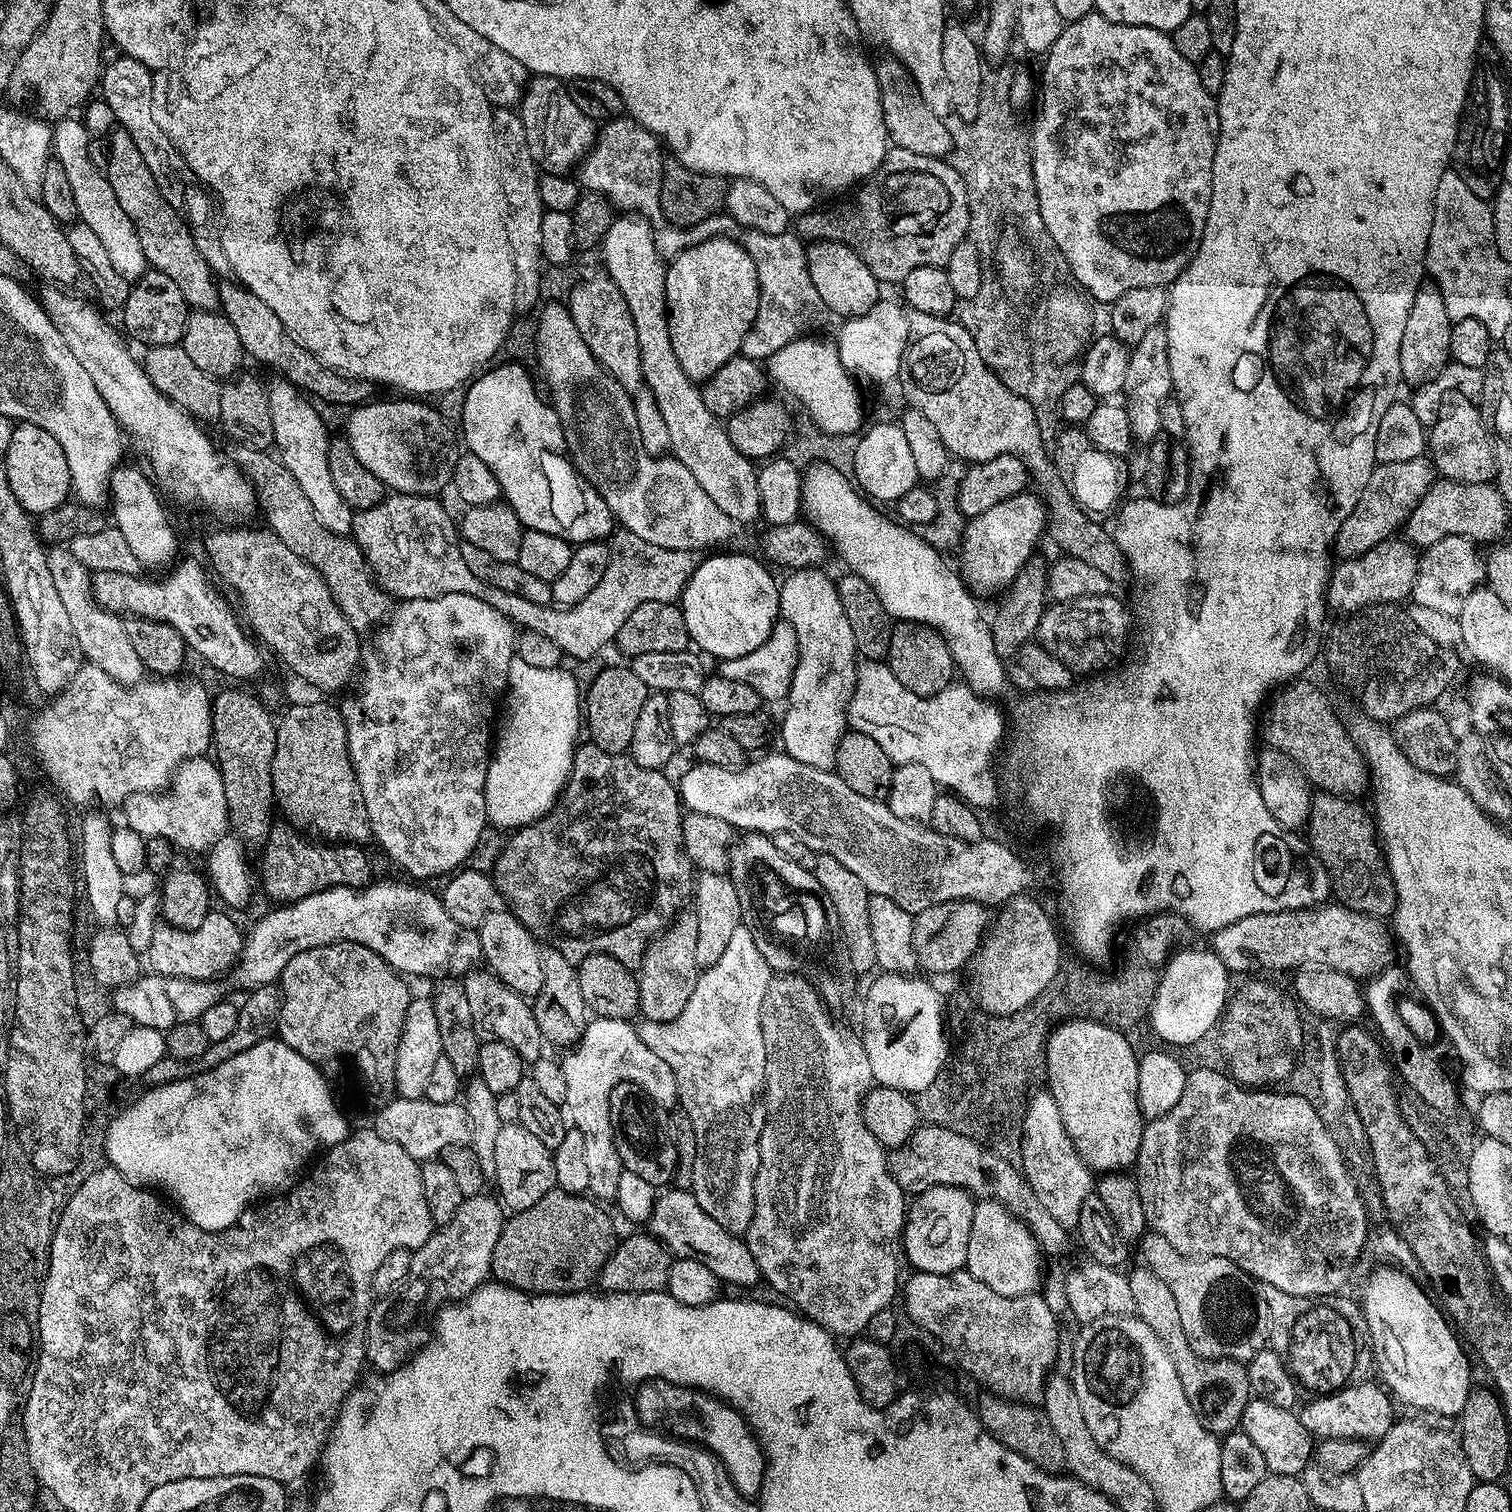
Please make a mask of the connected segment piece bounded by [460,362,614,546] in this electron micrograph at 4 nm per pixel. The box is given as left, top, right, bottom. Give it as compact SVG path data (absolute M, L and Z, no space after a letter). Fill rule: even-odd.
M500 362L497 368L491 368L481 371L467 385L469 388L464 396L464 409L460 412L464 444L468 447L465 449L471 455L482 458L486 466L490 466L490 474L498 478L503 499L512 507L514 514L518 514L525 529L554 534L573 546L607 541L614 532L614 517L610 506L606 506L598 490L594 490L594 486L590 486L590 482L586 482L586 478L576 471L567 455L550 452L554 448L565 448L562 426L551 403L543 395L540 397L536 393L536 388L528 377L529 369L515 362Z

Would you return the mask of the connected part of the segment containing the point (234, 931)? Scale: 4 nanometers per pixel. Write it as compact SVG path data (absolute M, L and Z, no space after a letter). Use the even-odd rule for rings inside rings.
M209 911L206 918L192 930L171 928L169 924L157 923L154 938L150 938L150 946L146 953L146 964L158 976L181 976L187 980L215 981L215 976L223 972L233 971L239 961L240 952L244 949L242 928L235 924L227 911ZM148 959L148 960L147 960Z

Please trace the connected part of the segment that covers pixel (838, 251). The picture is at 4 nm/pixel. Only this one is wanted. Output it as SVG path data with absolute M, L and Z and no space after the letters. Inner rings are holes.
M817 240L806 248L810 282L818 289L818 298L822 298L825 309L839 318L851 318L866 314L881 299L881 281L862 262L862 258L848 244L837 240Z

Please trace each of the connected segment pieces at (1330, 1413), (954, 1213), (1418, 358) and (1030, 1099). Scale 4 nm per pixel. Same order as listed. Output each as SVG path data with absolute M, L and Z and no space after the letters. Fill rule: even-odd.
M1372 1383L1349 1384L1347 1388L1339 1388L1337 1392L1317 1395L1304 1409L1299 1409L1300 1421L1316 1438L1346 1437L1379 1442L1396 1423L1398 1413L1392 1409L1393 1397L1383 1387L1380 1389Z
M939 1185L929 1188L911 1201L902 1233L902 1252L918 1272L950 1274L959 1272L966 1262L966 1246L970 1242L970 1222L974 1200L963 1188Z
M1421 283L1414 294L1414 306L1410 306L1410 315L1406 317L1406 330L1402 330L1402 346L1400 347L1400 379L1405 385L1419 386L1429 384L1450 362L1450 330L1454 321L1446 314L1446 302L1442 302L1442 294L1435 283Z
M1033 1091L1027 1097L1018 1141L1018 1164L1051 1217L1057 1219L1066 1229L1072 1230L1078 1222L1082 1202L1086 1202L1086 1198L1093 1195L1094 1173L1078 1154L1070 1134L1066 1132L1066 1122L1062 1122L1062 1110L1058 1110L1058 1102L1051 1091L1043 1091Z

